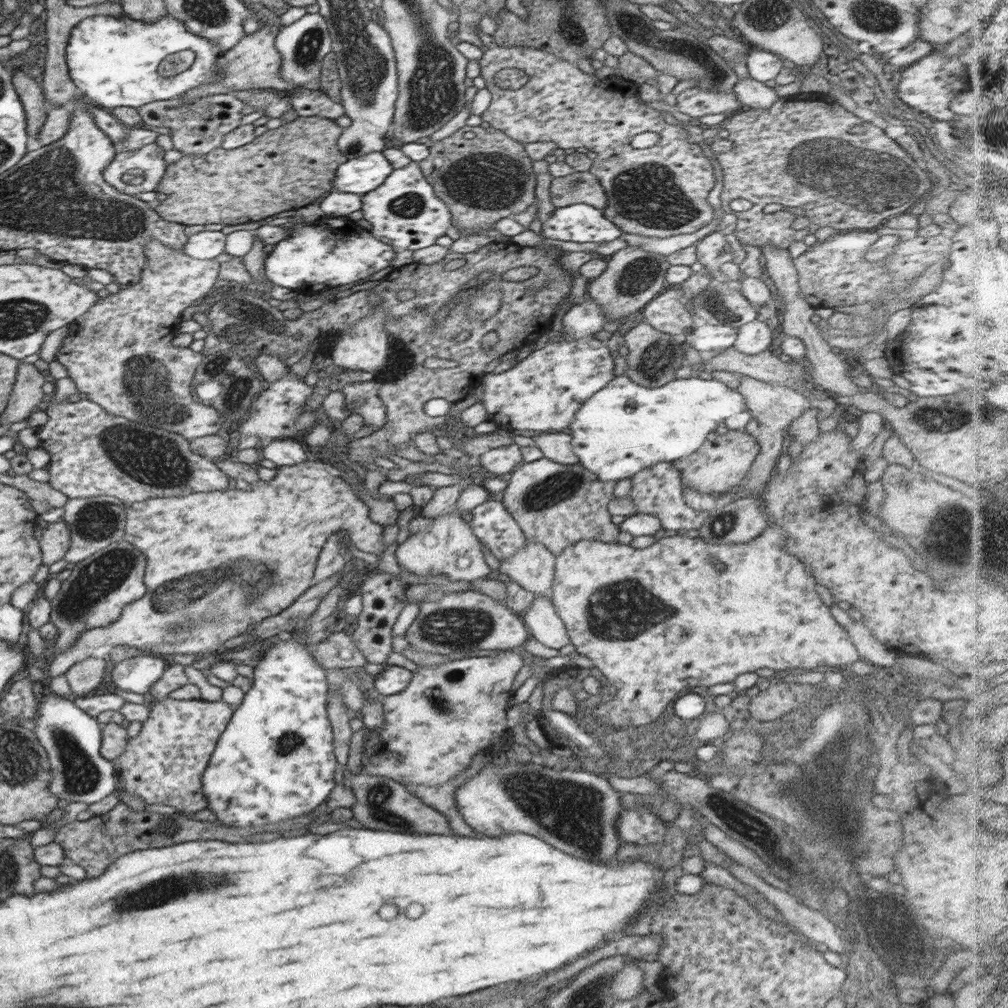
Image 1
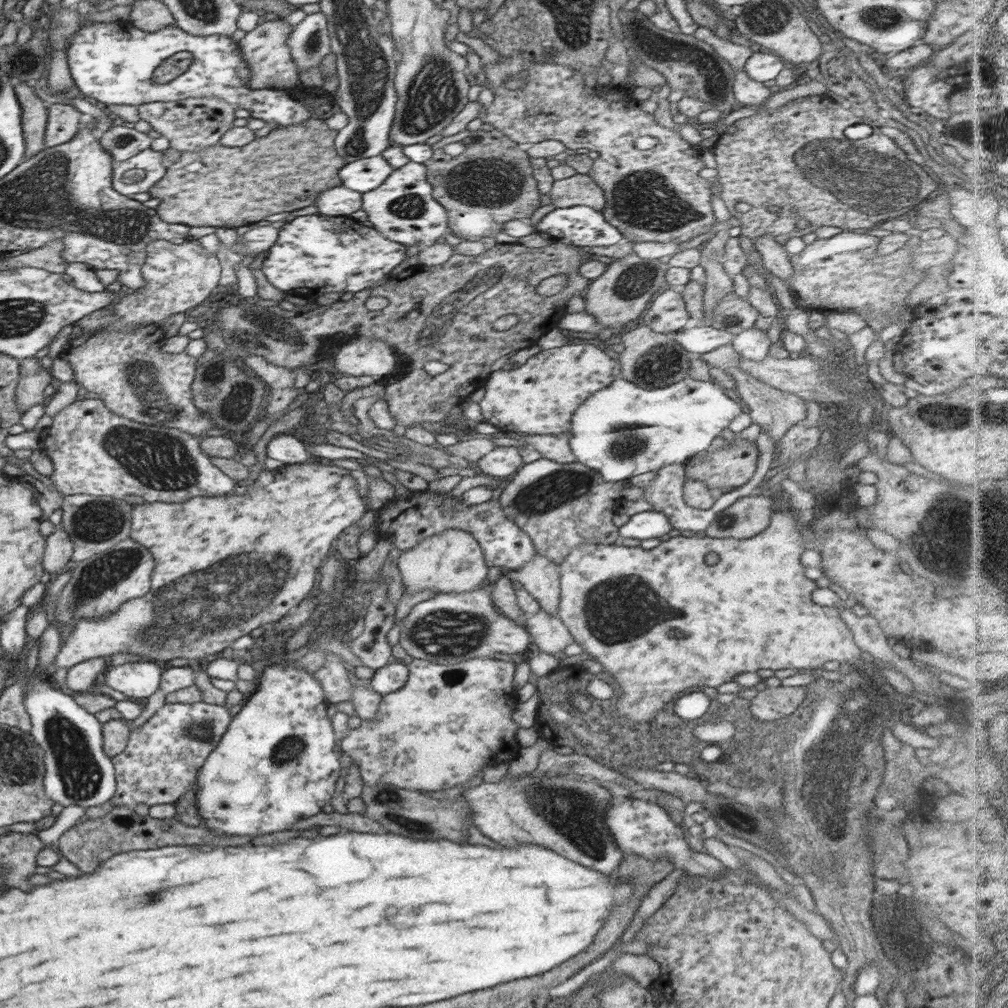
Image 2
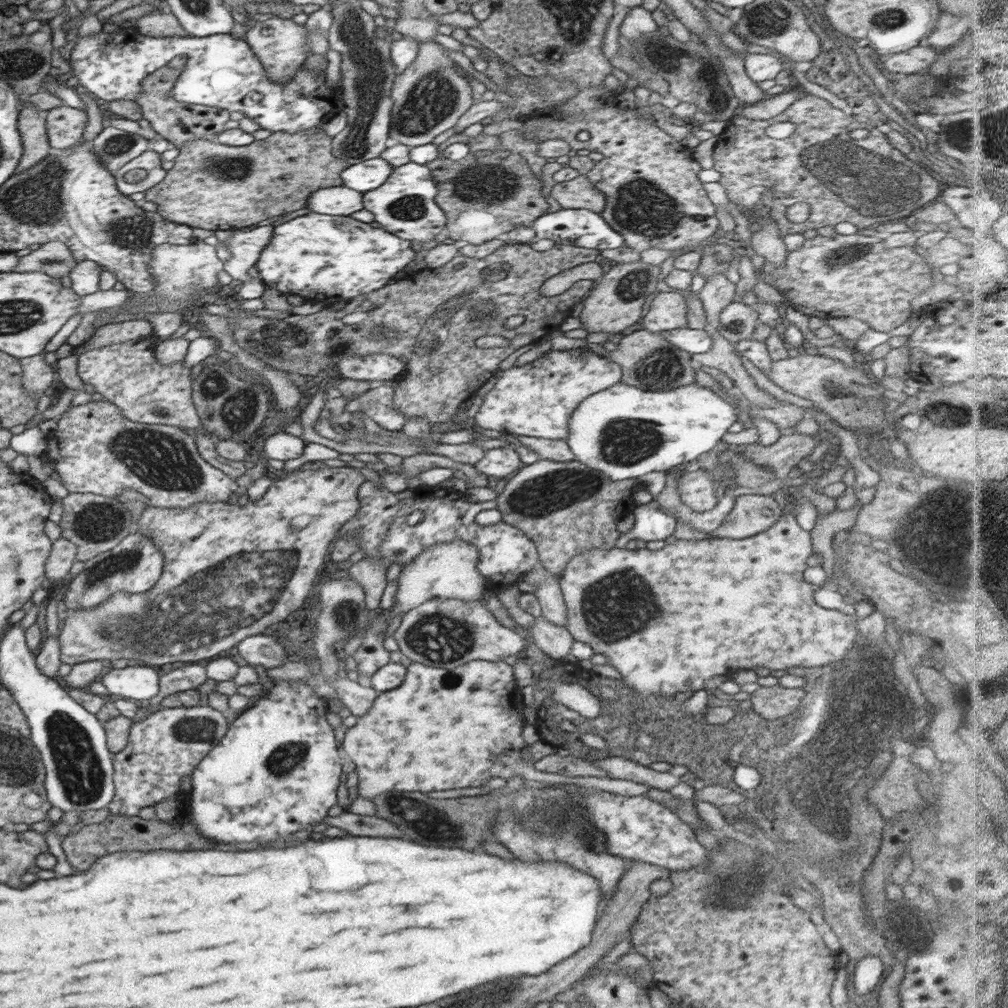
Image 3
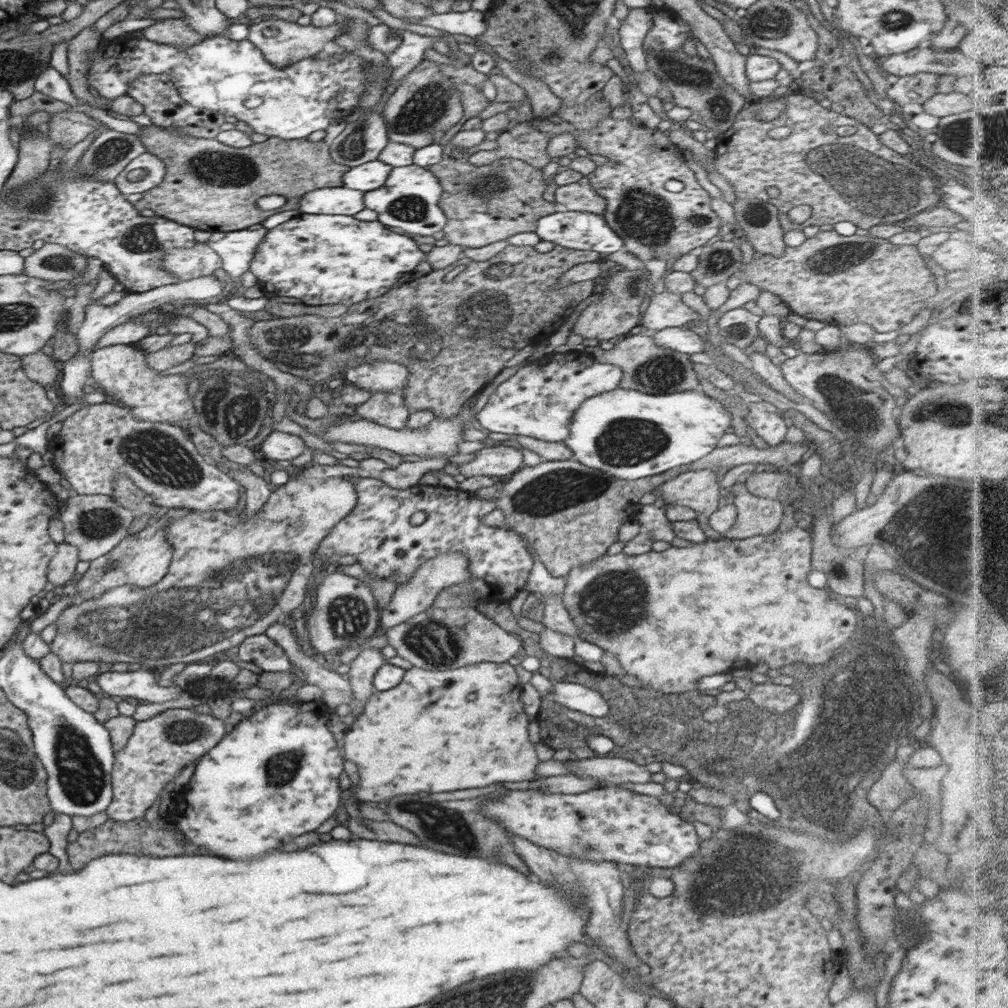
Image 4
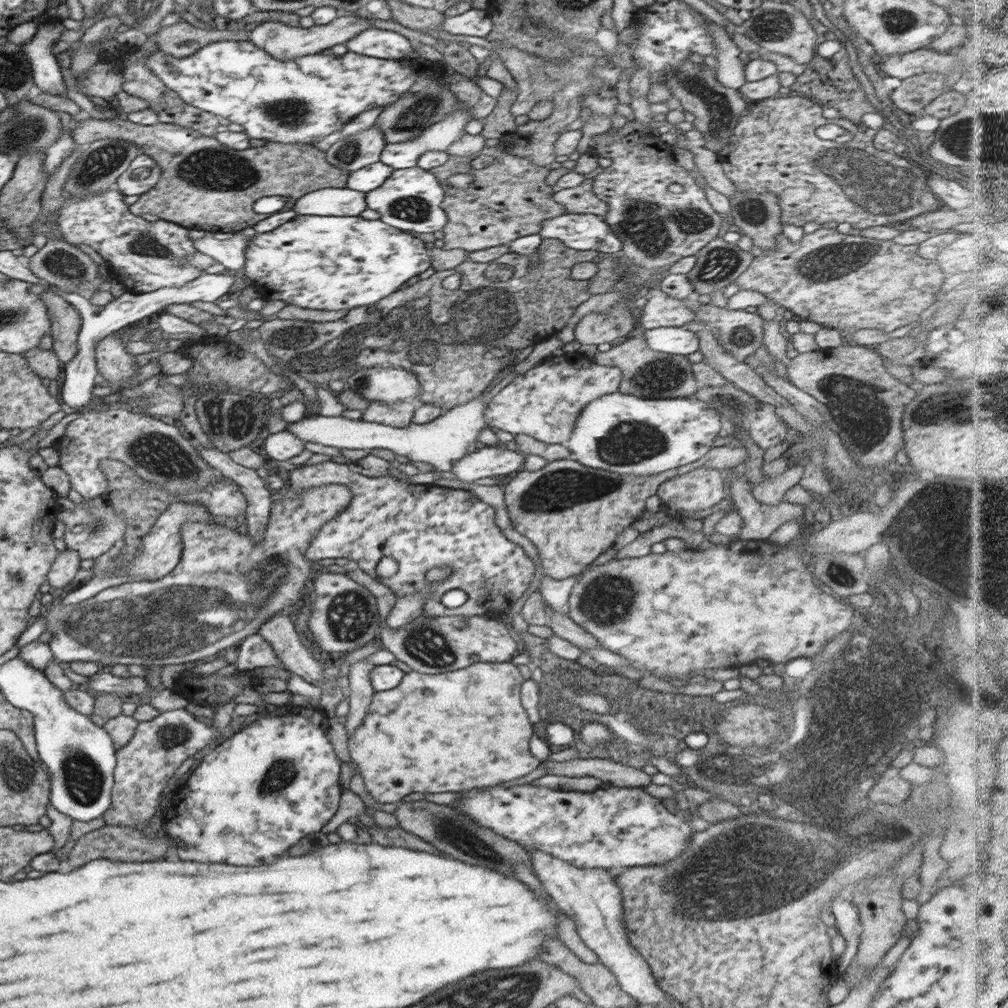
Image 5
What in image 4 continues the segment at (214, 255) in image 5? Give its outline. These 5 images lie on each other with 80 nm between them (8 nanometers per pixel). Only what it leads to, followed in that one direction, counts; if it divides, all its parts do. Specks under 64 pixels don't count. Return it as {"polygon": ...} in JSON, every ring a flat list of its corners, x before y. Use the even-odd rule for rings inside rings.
{"polygon":[[265,227,257,230,236,230,226,232,226,237,217,242,206,241,218,257,222,259,222,269,228,273,233,282,250,270,250,264,254,260,254,254,258,250,258,244,268,234]]}

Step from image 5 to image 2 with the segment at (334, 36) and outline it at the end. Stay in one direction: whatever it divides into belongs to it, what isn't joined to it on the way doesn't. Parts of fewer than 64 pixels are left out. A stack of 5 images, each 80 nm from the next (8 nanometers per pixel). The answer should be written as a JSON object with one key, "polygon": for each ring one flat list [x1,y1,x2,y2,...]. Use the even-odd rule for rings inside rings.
{"polygon":[[284,18,266,21,247,32,245,37,237,42,238,52,243,54,251,70,251,76,247,82,251,89,291,89,301,84,297,64,293,61,293,48,288,48,286,44,288,43,286,38,289,38,293,27]]}

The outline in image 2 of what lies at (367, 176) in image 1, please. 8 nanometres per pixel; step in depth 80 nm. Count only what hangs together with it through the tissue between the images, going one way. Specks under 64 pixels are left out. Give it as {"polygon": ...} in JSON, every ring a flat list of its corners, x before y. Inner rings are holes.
{"polygon":[[382,155,348,162,339,170,342,185,364,194,378,188,395,168]]}

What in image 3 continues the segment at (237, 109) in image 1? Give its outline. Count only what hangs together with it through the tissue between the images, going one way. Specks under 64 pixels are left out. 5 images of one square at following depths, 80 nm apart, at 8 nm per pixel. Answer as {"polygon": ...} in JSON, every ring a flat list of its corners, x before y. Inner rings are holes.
{"polygon":[[176,56,166,66,146,76,144,80,141,80,141,93,136,100,141,106,142,116,148,120,158,136,167,139,171,146,176,148,182,146,186,141,200,138,216,141,218,135,226,130,226,122,230,122,230,112,225,108,188,104,169,97,169,92,174,88,186,63,185,56]]}

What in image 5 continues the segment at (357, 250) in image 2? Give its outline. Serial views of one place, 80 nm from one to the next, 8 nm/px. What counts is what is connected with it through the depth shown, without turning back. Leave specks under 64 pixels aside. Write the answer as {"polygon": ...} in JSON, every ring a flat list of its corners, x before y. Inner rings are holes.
{"polygon":[[296,215,274,230,256,234,246,248,246,264,242,275,257,287,260,299,281,300,286,305,312,310,346,310,382,302,382,298,400,290,410,278,431,267,431,253,420,238,398,230,380,219,367,220,360,215,310,216]]}

